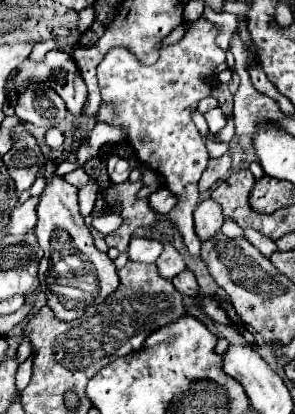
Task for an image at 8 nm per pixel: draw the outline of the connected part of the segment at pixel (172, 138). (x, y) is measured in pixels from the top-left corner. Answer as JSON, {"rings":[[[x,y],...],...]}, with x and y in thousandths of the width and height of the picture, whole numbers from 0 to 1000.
{"rings":[[[678,41],[637,51],[637,70],[610,99],[542,118],[542,143],[488,162],[434,114],[386,114],[332,157],[332,200],[346,220],[346,254],[325,292],[400,307],[427,341],[461,360],[468,384],[549,423],[556,447],[590,466],[597,500],[569,514],[569,529],[597,543],[637,611],[678,616],[678,572],[658,558],[651,514],[671,495],[671,432],[705,394],[698,350],[651,292],[651,273],[671,244],[705,234],[712,186],[732,162],[766,147],[766,128],[739,114],[732,94],[753,70]]]}

